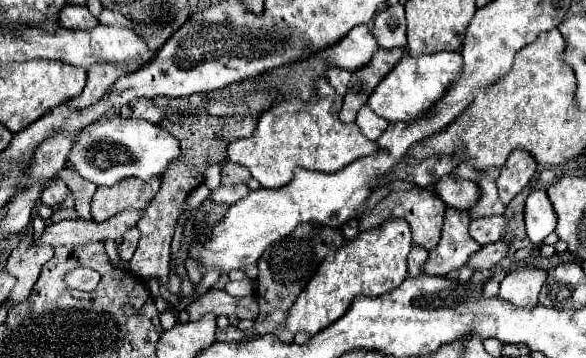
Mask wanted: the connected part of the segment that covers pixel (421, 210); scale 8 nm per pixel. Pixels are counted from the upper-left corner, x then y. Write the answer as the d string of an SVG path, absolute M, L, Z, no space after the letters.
M411 189L411 191L391 191L383 201L379 201L373 209L369 209L367 213L363 213L359 225L361 225L361 231L365 229L371 229L371 227L377 227L381 223L385 223L387 219L405 219L411 227L411 233L413 233L413 243L415 245L421 245L423 249L431 251L439 237L441 237L441 227L443 227L443 215L445 215L445 203L437 197L437 193L433 191L427 191L427 189Z

